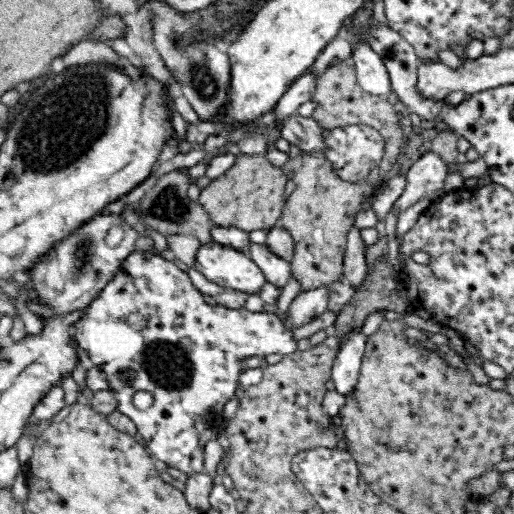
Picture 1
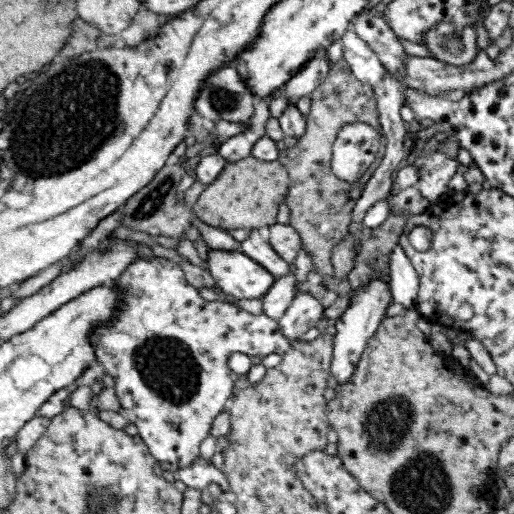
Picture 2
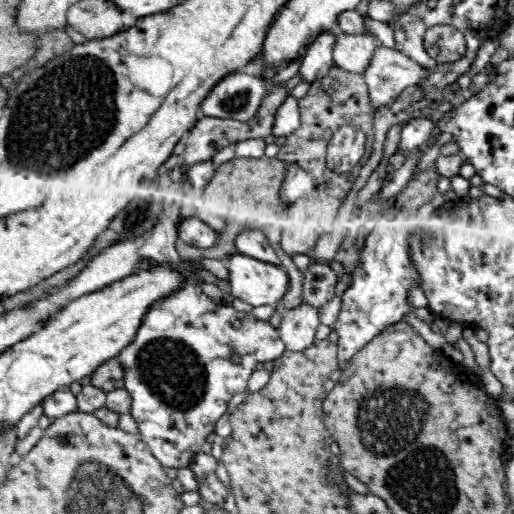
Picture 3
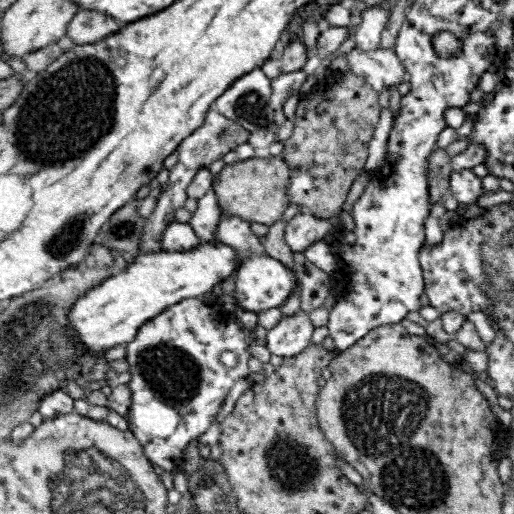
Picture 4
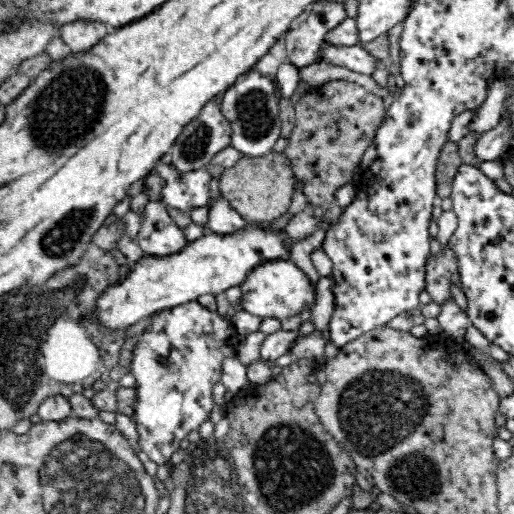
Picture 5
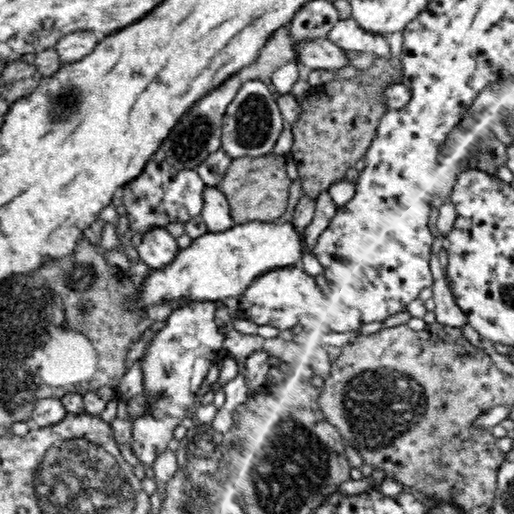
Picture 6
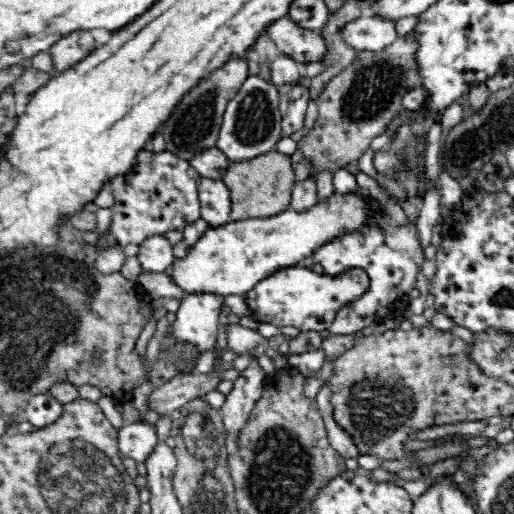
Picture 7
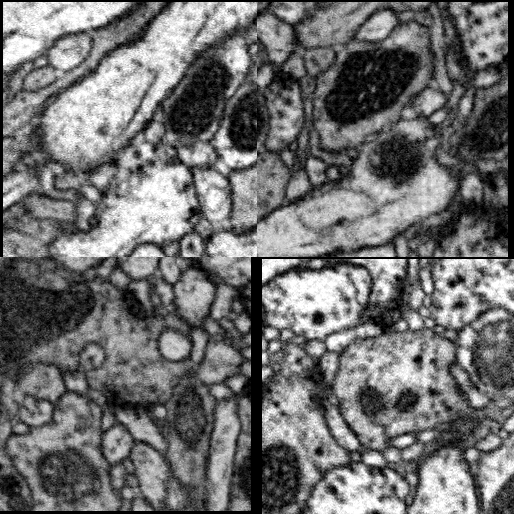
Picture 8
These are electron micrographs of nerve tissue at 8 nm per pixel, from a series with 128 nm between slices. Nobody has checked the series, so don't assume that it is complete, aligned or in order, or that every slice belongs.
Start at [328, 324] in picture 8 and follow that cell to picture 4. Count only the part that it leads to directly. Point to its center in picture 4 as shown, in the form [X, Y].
[263, 284]

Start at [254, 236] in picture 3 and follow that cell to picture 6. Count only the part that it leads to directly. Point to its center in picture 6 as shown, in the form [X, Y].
[217, 212]

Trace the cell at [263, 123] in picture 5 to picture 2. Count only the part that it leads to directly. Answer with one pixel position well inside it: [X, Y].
[225, 97]

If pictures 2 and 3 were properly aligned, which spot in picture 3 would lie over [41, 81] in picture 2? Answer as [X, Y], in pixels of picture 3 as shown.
[37, 80]

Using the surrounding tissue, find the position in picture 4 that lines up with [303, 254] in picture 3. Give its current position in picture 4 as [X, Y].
[299, 253]

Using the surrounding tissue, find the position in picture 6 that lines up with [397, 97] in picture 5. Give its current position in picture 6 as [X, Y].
[395, 100]

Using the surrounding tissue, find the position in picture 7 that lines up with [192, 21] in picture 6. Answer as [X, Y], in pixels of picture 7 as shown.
[194, 18]

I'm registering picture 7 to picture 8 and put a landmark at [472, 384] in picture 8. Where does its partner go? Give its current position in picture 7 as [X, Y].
[468, 383]

